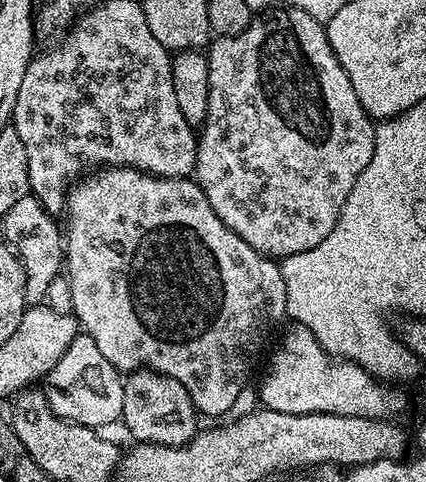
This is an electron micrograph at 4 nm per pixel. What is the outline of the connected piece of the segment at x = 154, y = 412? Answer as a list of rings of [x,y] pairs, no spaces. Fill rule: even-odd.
[[[141,369],[132,370],[126,375],[123,384],[123,413],[121,421],[129,433],[135,437],[136,443],[148,442],[149,444],[165,444],[166,446],[183,446],[197,433],[197,411],[189,392],[177,380],[173,380],[164,374],[158,374],[156,370]]]

